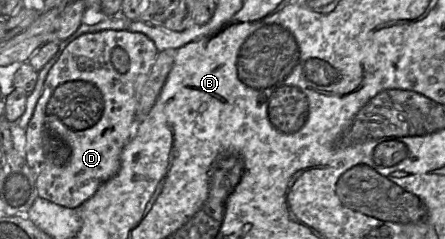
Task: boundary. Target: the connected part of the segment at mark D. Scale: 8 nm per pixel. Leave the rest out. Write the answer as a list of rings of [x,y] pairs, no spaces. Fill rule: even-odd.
[[[104,30],[95,33],[86,33],[71,42],[63,51],[62,55],[50,69],[44,83],[43,93],[40,96],[33,116],[26,129],[26,163],[33,175],[38,196],[50,202],[67,208],[78,208],[88,200],[98,188],[120,169],[120,156],[123,148],[131,139],[134,129],[138,124],[136,119],[136,92],[135,82],[139,76],[145,76],[152,69],[159,51],[154,42],[143,33],[130,32],[127,30]]]

